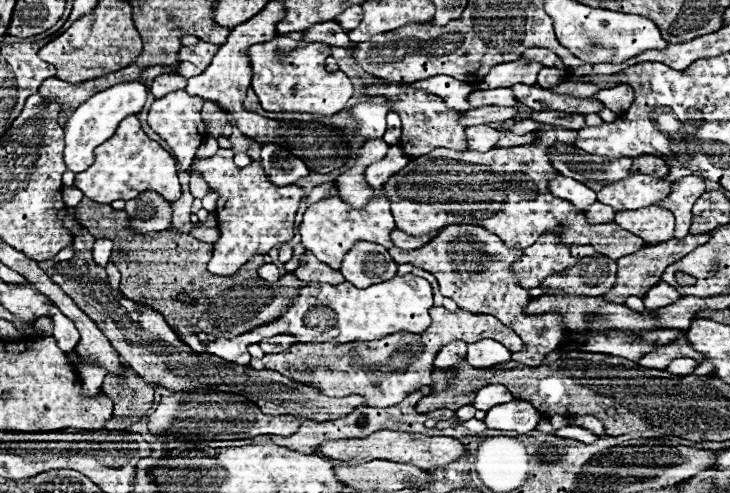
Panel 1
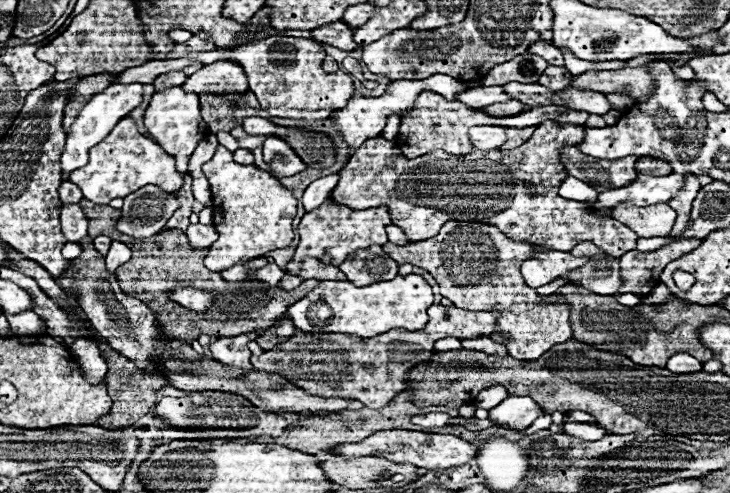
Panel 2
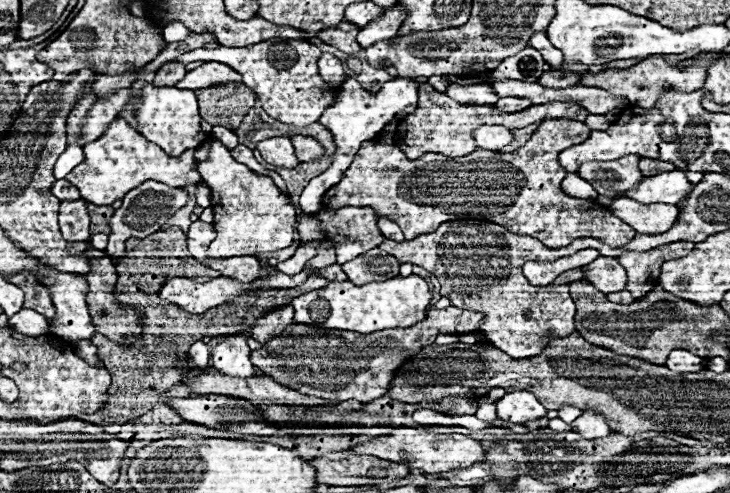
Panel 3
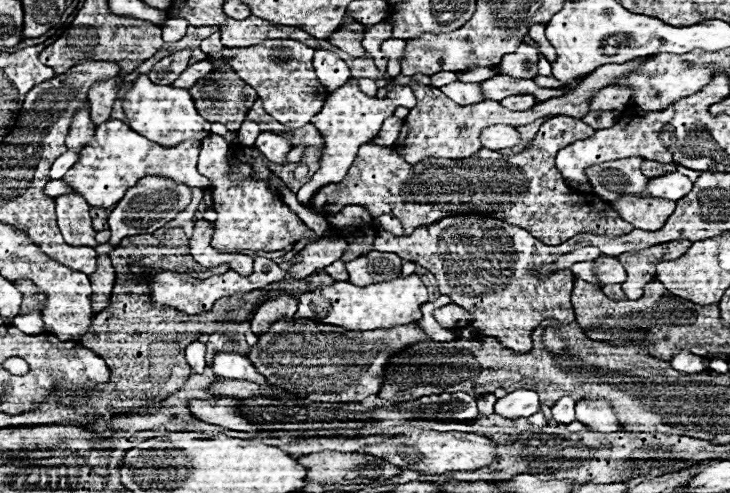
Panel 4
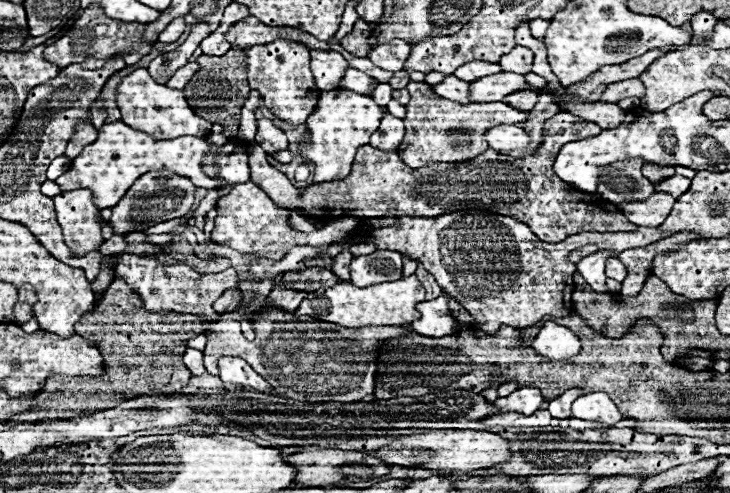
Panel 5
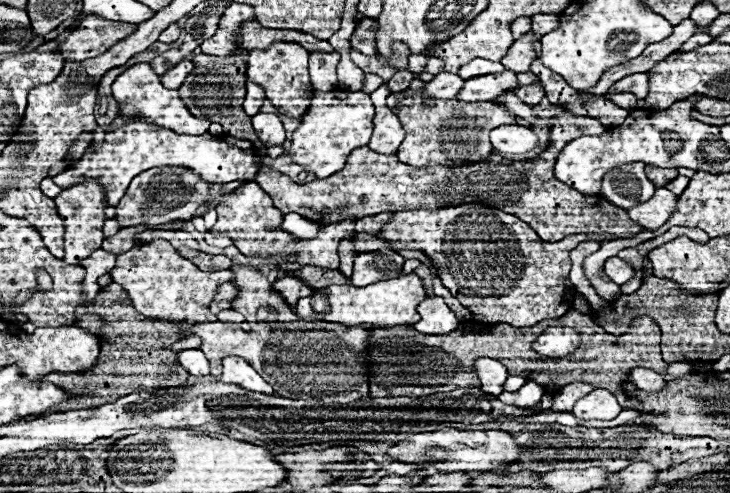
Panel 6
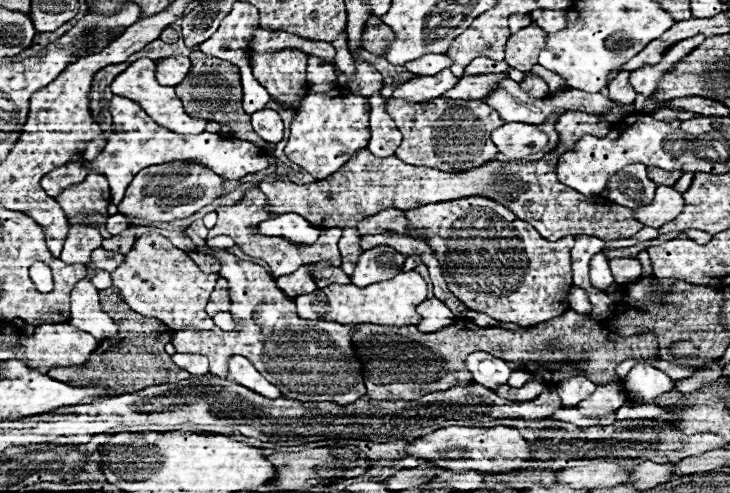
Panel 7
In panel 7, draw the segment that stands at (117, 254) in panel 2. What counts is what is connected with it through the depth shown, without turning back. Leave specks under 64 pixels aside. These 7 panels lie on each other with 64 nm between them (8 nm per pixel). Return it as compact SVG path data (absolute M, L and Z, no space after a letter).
M166 162L140 170L126 188L124 200L118 204L118 212L130 218L144 218L150 222L172 222L180 218L190 218L200 208L208 206L224 194L224 180L204 166L190 162Z

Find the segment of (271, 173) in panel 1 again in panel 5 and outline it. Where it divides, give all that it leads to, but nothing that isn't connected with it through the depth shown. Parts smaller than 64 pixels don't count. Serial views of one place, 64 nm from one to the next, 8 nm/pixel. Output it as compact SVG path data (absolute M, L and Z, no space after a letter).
M260 118L258 120L258 134L256 134L256 144L260 144L266 154L276 154L280 150L286 150L288 148L288 140L286 140L286 134L276 128L272 124L272 120L268 118Z

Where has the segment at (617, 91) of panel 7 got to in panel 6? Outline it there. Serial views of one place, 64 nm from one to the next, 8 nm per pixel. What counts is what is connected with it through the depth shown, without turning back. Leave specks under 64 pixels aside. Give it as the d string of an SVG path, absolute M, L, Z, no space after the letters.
M614 94L614 96L612 96L612 102L614 102L616 106L622 106L624 110L634 110L638 98L636 98L634 94Z

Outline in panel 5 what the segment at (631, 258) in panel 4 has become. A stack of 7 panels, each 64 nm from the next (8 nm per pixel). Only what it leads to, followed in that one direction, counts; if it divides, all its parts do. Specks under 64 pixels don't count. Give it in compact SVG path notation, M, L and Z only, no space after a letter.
M679 232L672 235L672 238L664 238L658 240L646 248L634 248L634 250L624 250L618 254L618 258L626 266L628 276L626 282L622 282L622 296L634 296L640 294L646 278L650 278L650 270L652 270L652 260L656 254L668 252L678 248L682 242L690 242L690 240L697 240L699 236L693 232Z

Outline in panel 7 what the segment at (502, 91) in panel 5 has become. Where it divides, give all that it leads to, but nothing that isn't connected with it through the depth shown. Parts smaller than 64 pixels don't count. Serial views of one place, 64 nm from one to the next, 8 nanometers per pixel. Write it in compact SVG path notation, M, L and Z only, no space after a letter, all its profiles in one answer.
M508 72L502 74L482 74L482 76L462 76L460 82L446 94L452 100L482 100L490 90L496 90L502 80L510 78Z

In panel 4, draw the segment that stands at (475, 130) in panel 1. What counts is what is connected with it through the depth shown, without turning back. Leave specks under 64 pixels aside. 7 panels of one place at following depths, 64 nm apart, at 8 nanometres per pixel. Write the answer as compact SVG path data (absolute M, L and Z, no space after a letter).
M504 124L488 126L480 134L480 142L482 142L482 148L488 148L488 150L512 148L518 144L518 132L516 132L516 128L504 126Z

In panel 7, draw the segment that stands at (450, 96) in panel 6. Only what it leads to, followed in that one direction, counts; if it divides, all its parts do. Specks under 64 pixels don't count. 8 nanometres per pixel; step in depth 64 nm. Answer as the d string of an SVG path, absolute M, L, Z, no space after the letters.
M446 68L436 76L420 76L398 86L392 98L404 98L408 102L426 102L430 98L442 98L446 90L452 90L458 84L458 78Z

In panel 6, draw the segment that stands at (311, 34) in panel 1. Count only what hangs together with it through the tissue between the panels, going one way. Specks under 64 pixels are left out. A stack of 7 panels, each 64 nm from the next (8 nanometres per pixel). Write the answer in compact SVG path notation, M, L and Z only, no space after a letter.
M358 24L358 28L350 36L350 46L352 50L358 50L360 54L374 56L376 54L376 30L368 30Z

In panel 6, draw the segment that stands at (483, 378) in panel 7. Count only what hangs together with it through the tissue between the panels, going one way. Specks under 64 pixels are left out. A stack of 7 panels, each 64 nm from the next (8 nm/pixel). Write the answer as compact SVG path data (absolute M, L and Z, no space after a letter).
M480 358L476 362L476 372L482 380L482 390L486 390L492 396L498 396L502 392L502 384L508 378L508 372L498 360Z

